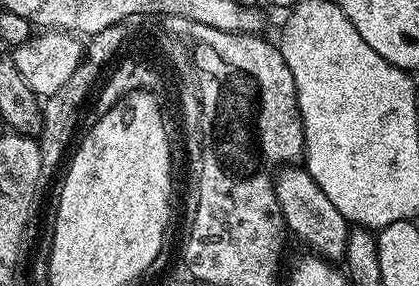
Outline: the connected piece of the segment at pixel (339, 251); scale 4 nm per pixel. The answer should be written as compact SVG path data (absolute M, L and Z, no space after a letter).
M286 165L276 172L273 180L273 188L277 194L281 215L285 219L286 228L293 231L306 243L308 250L314 255L320 255L322 259L330 261L344 260L347 249L347 237L351 230L349 220L331 205L331 200L319 185L301 165Z

